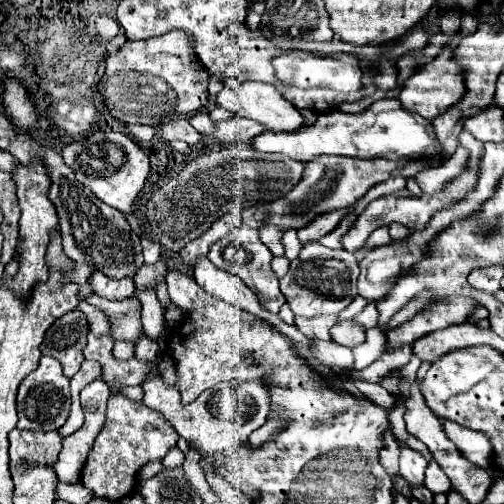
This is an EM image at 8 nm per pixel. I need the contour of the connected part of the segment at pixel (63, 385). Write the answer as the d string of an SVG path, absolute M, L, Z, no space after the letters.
M41 356L39 368L33 370L31 374L25 376L25 380L19 386L17 392L17 414L19 414L19 424L17 428L21 430L59 430L67 416L69 416L69 406L71 406L71 396L69 396L69 378L63 374L63 368L59 362L51 356Z

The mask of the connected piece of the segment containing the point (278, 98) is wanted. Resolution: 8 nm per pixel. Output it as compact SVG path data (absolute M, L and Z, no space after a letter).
M223 78L223 90L217 94L217 104L231 114L257 120L275 132L291 132L303 124L301 112L291 106L273 84L265 82L239 82L237 78Z

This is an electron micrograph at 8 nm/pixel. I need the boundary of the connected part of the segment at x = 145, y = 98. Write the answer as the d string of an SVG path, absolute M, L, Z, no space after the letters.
M163 34L163 38L149 38L147 42L125 42L117 54L105 58L105 74L99 80L99 92L103 94L111 116L123 124L145 124L151 128L159 128L175 116L189 116L205 108L207 90L209 74L195 54L191 54L191 46L187 46L183 34Z

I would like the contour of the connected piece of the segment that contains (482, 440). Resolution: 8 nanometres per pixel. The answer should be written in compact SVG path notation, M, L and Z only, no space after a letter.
M441 420L445 434L449 436L451 442L455 442L455 446L475 464L481 464L483 468L489 470L491 462L493 462L493 454L491 454L491 444L489 438L483 432L473 432L465 426L459 426L457 422L451 420Z

